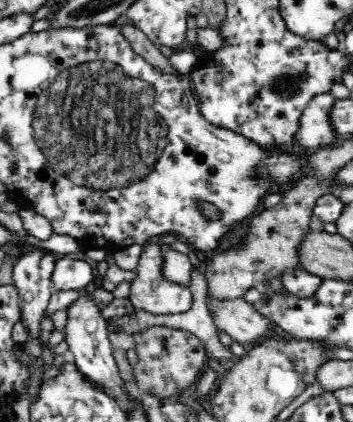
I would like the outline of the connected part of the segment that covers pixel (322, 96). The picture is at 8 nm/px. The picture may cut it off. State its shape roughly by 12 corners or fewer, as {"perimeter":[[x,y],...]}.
{"perimeter":[[314,95],[302,114],[298,137],[303,149],[330,145],[337,137],[328,122],[334,99]]}

